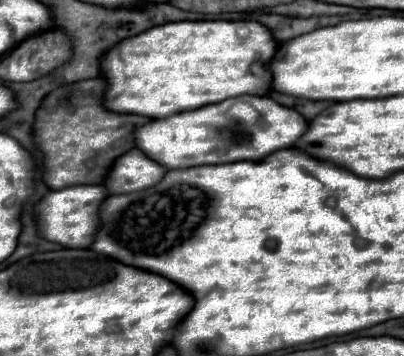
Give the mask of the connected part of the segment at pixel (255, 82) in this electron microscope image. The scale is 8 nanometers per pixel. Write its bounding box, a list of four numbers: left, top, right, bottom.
[102,21,280,119]

